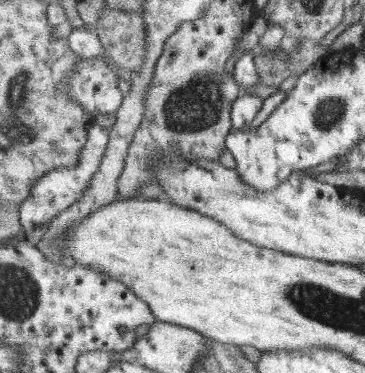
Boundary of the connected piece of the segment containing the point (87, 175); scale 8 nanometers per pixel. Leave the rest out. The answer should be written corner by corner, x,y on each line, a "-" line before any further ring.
95,123
90,132
90,142
86,144
82,152
79,165
70,168
64,166
64,168
52,170
52,172
45,174
44,177
38,178
32,194
22,202
19,209
25,237
40,234
41,231
48,229
60,214
65,213
70,206
84,197
86,190
89,189
90,182
93,181
94,174
98,172
105,158
110,141
109,129

